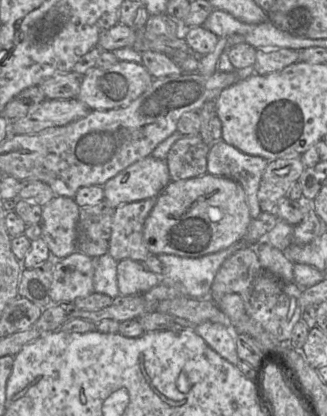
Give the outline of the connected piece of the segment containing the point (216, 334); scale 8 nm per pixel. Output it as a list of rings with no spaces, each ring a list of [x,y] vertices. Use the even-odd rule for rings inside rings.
[[[204,322],[194,330],[222,358],[238,364],[235,332],[228,323]]]

